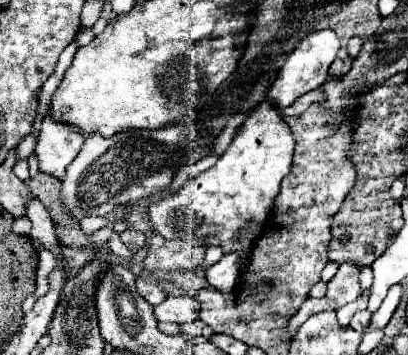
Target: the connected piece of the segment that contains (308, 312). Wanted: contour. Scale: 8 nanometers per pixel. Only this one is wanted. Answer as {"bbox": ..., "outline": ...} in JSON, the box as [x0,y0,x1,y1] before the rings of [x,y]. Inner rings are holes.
{"bbox":[286,262,360,334],"outline":[[[350,262],[342,264],[342,266],[338,268],[336,276],[332,278],[332,282],[328,284],[326,296],[320,298],[320,300],[308,298],[308,300],[302,304],[302,308],[298,310],[298,314],[290,318],[290,324],[288,324],[286,330],[288,330],[290,334],[294,334],[294,332],[298,330],[298,326],[300,326],[306,318],[310,318],[312,314],[318,314],[318,312],[322,312],[322,310],[338,310],[338,308],[342,308],[344,304],[356,300],[356,298],[360,296],[358,276],[360,276],[360,270],[358,270],[354,264],[350,264]]]}

